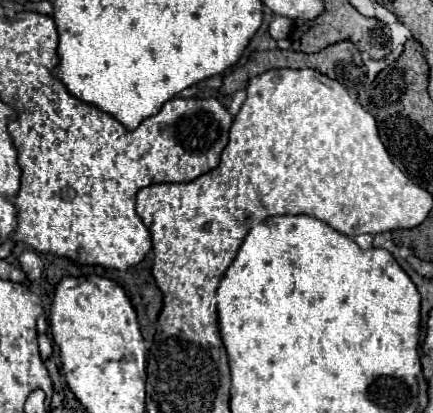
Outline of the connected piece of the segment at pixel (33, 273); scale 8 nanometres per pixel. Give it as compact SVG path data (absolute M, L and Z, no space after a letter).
M31 249L23 251L21 257L19 257L19 265L25 271L25 275L27 275L29 281L35 281L35 279L41 277L43 263L41 263L41 259L39 259L39 255L35 251L31 251Z

